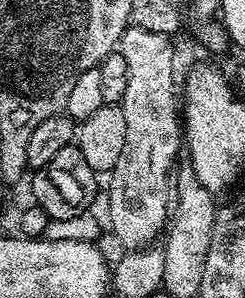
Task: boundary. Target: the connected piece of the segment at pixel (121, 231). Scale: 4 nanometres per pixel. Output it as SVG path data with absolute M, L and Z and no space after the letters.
M129 26L123 31L123 36L120 38L117 45L117 51L123 55L123 61L127 67L127 85L125 86L125 94L121 101L121 107L125 114L125 147L121 149L121 158L117 158L117 162L111 168L109 173L109 179L111 179L111 181L105 184L105 192L107 188L107 216L111 219L111 232L124 244L122 247L127 250L138 250L154 245L156 241L164 235L165 225L169 220L169 177L176 167L177 157L180 155L178 152L181 152L181 108L178 103L175 105L175 96L177 100L177 80L175 84L175 48L171 43L173 43L173 40L170 36L166 36L165 34L153 34L151 30L141 30L140 28Z

